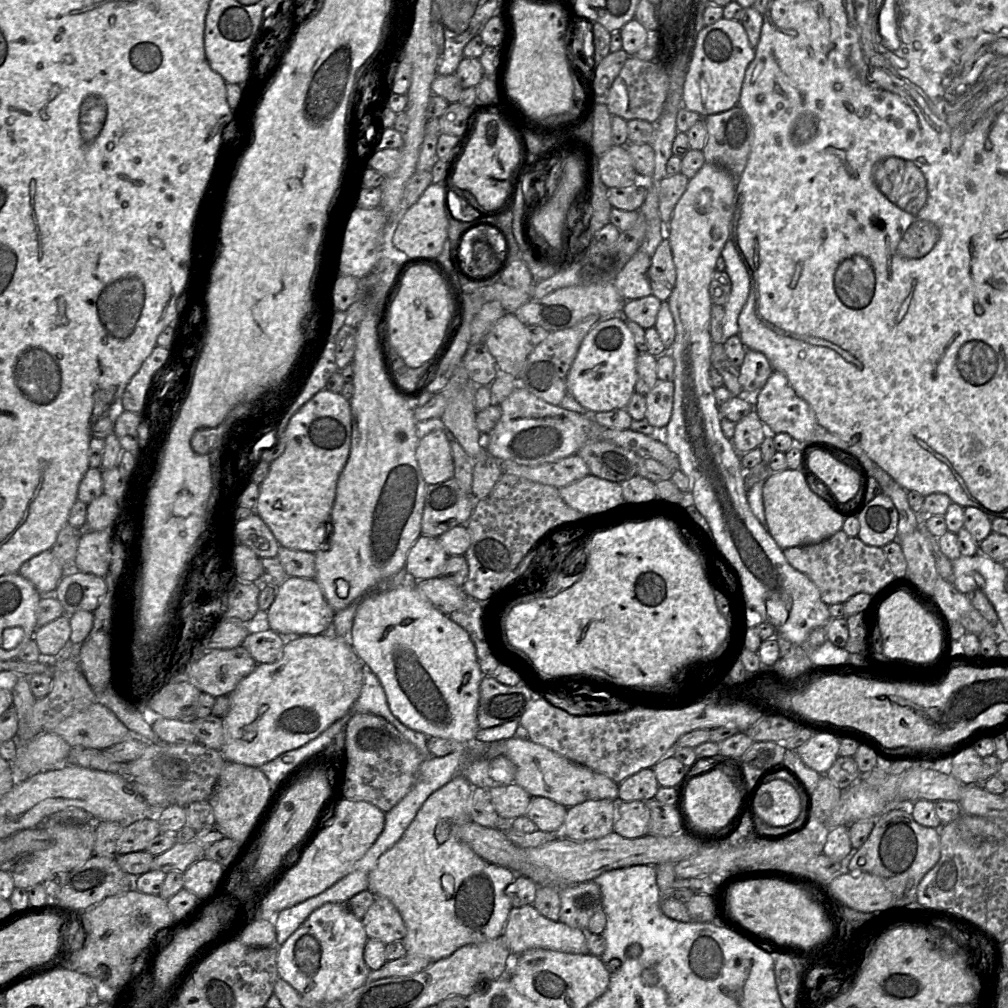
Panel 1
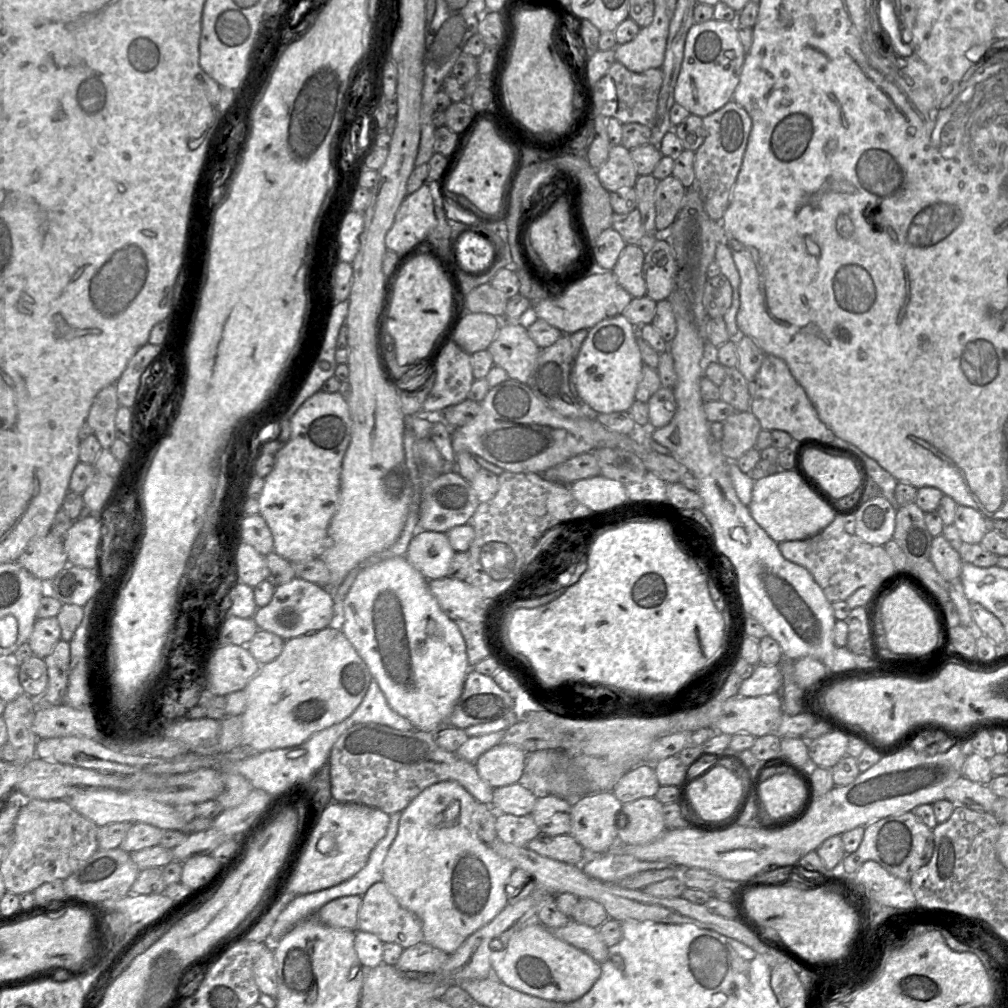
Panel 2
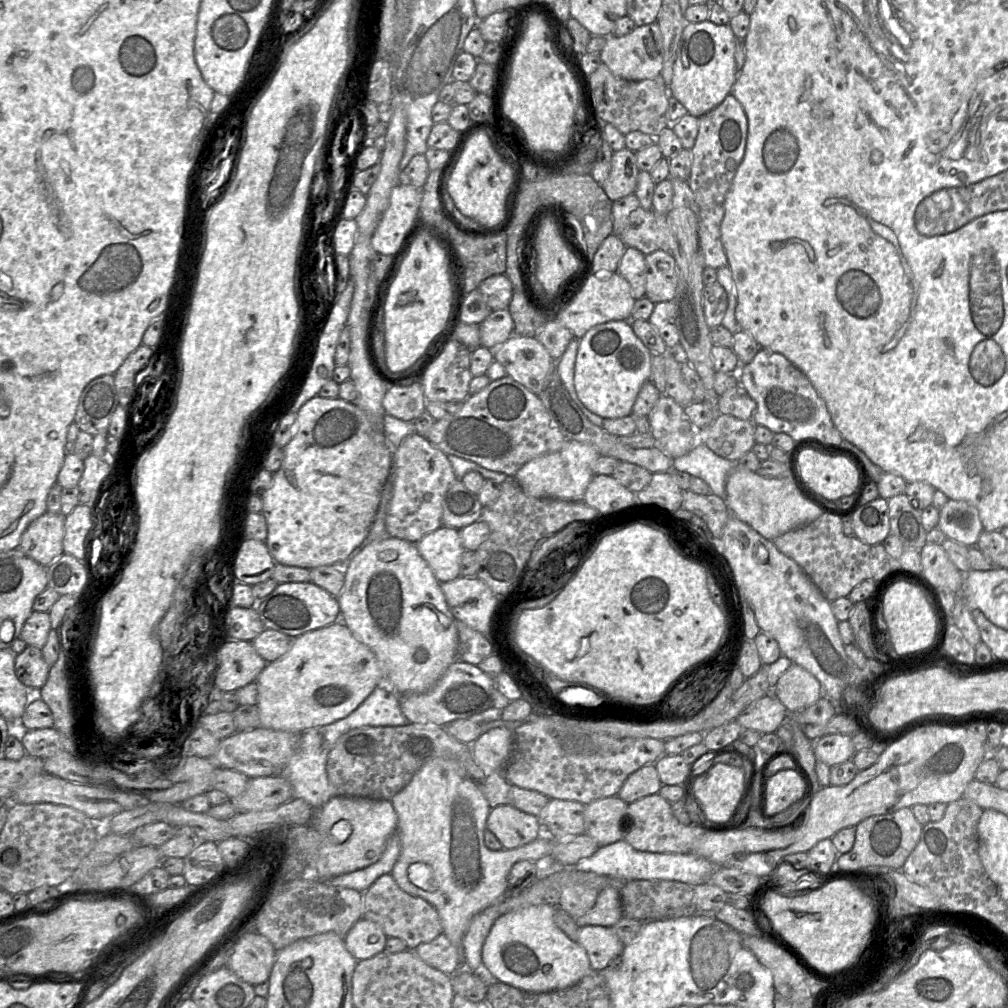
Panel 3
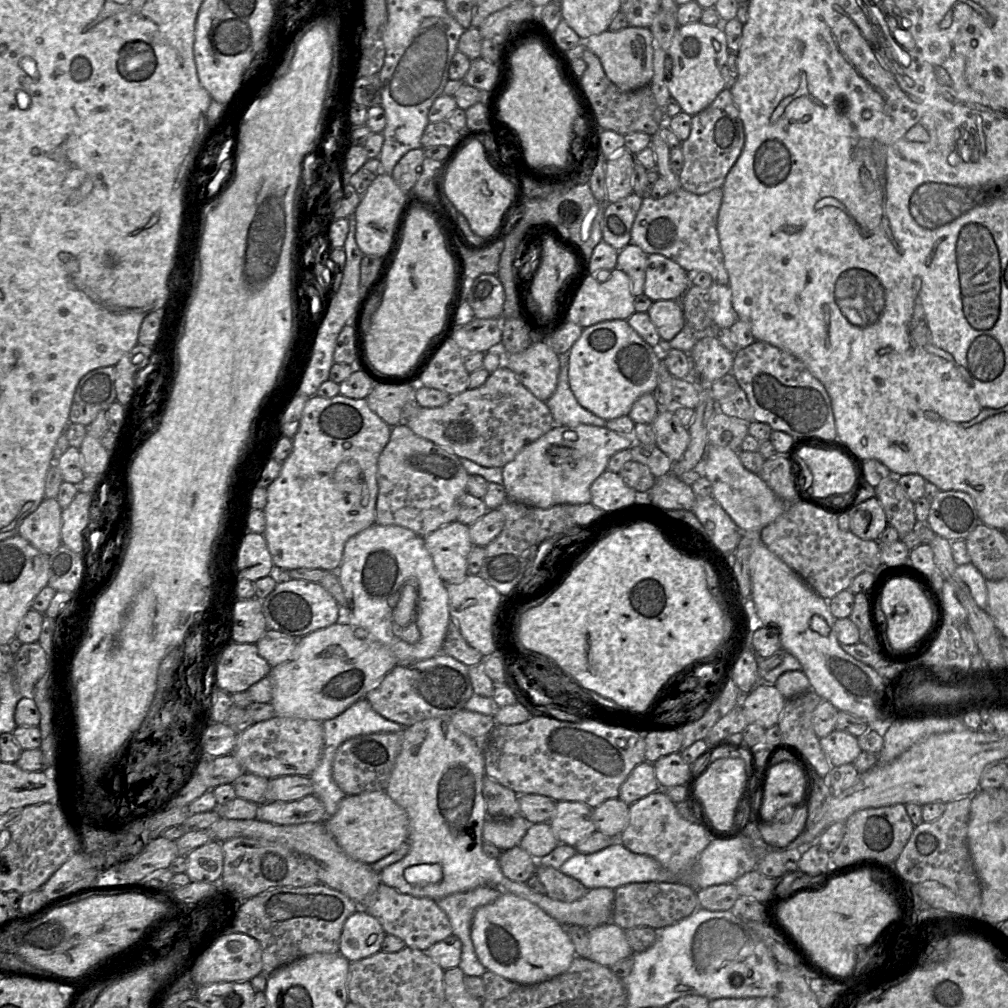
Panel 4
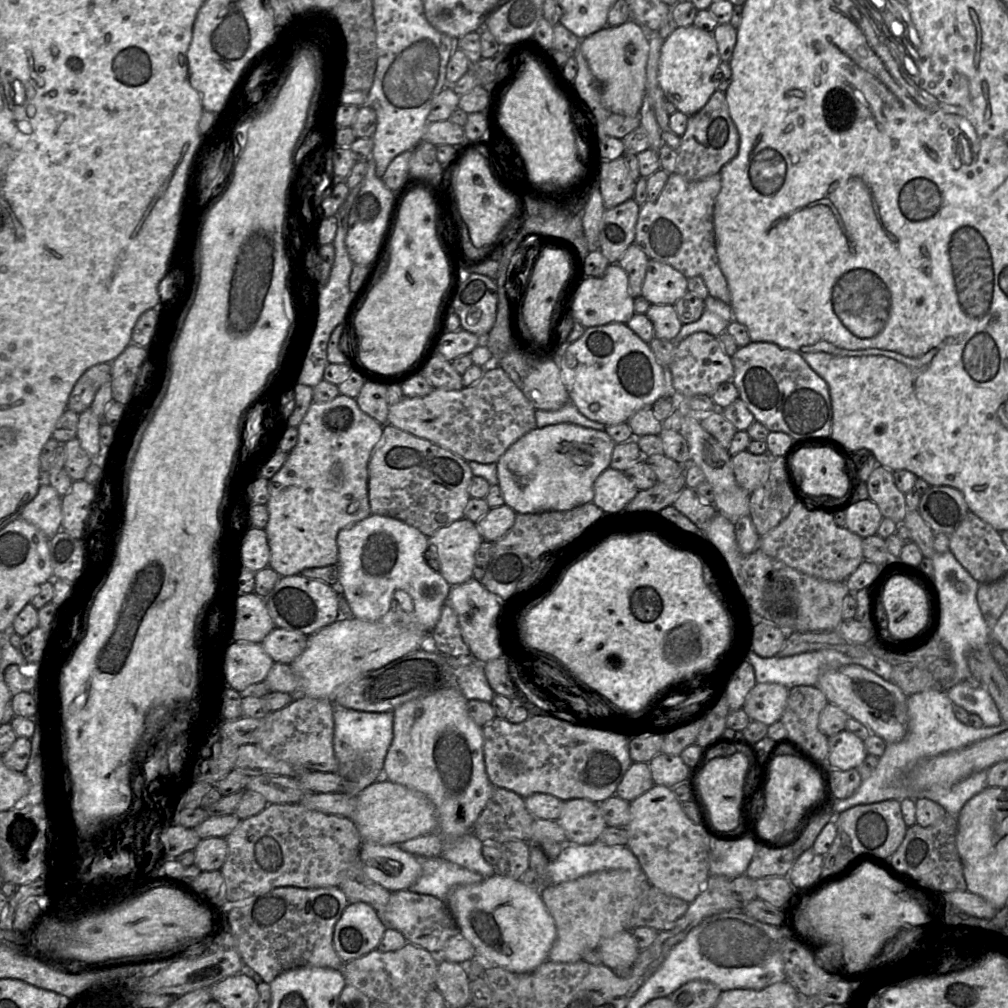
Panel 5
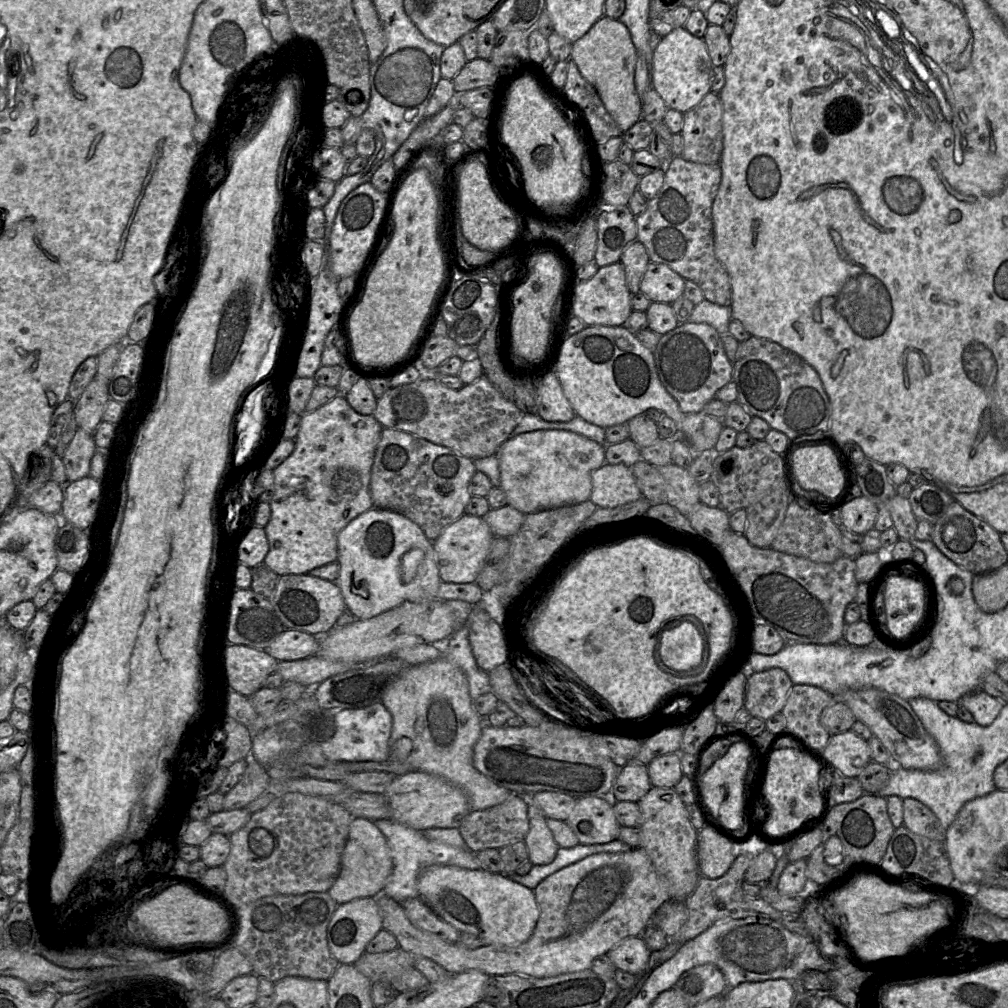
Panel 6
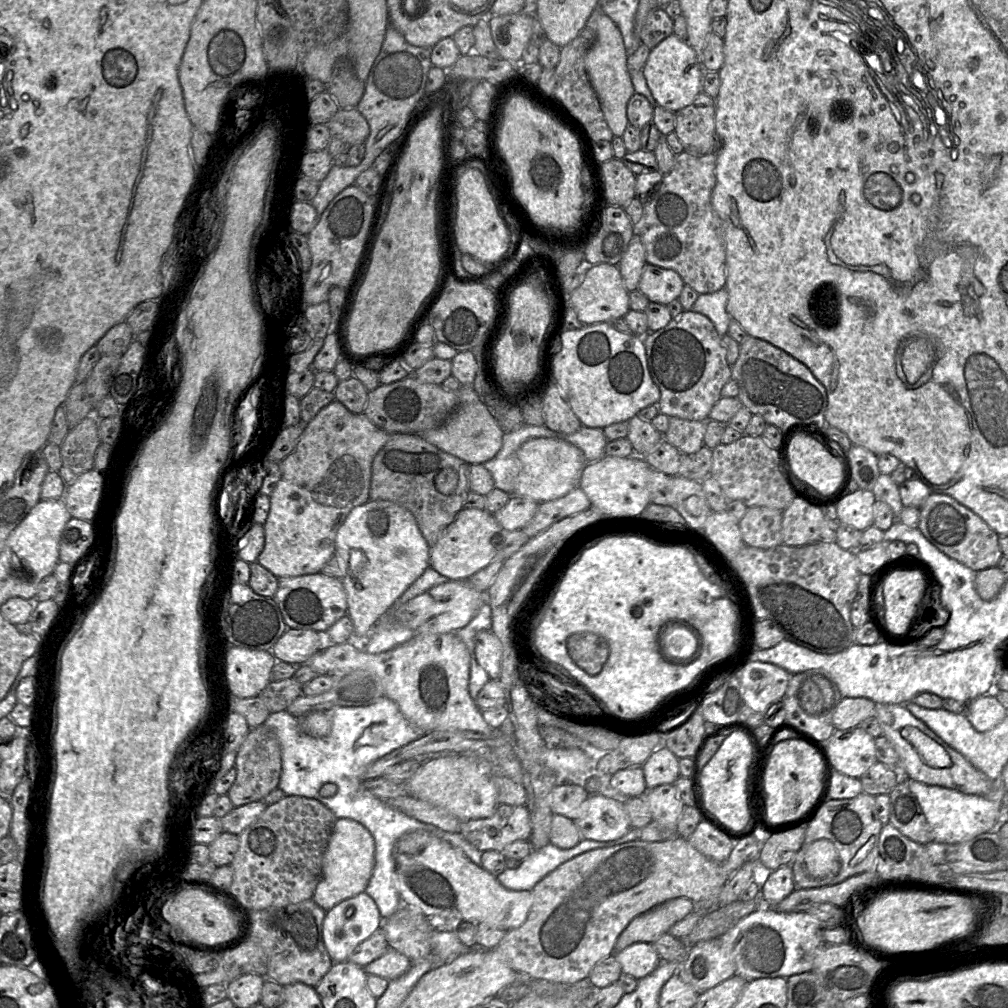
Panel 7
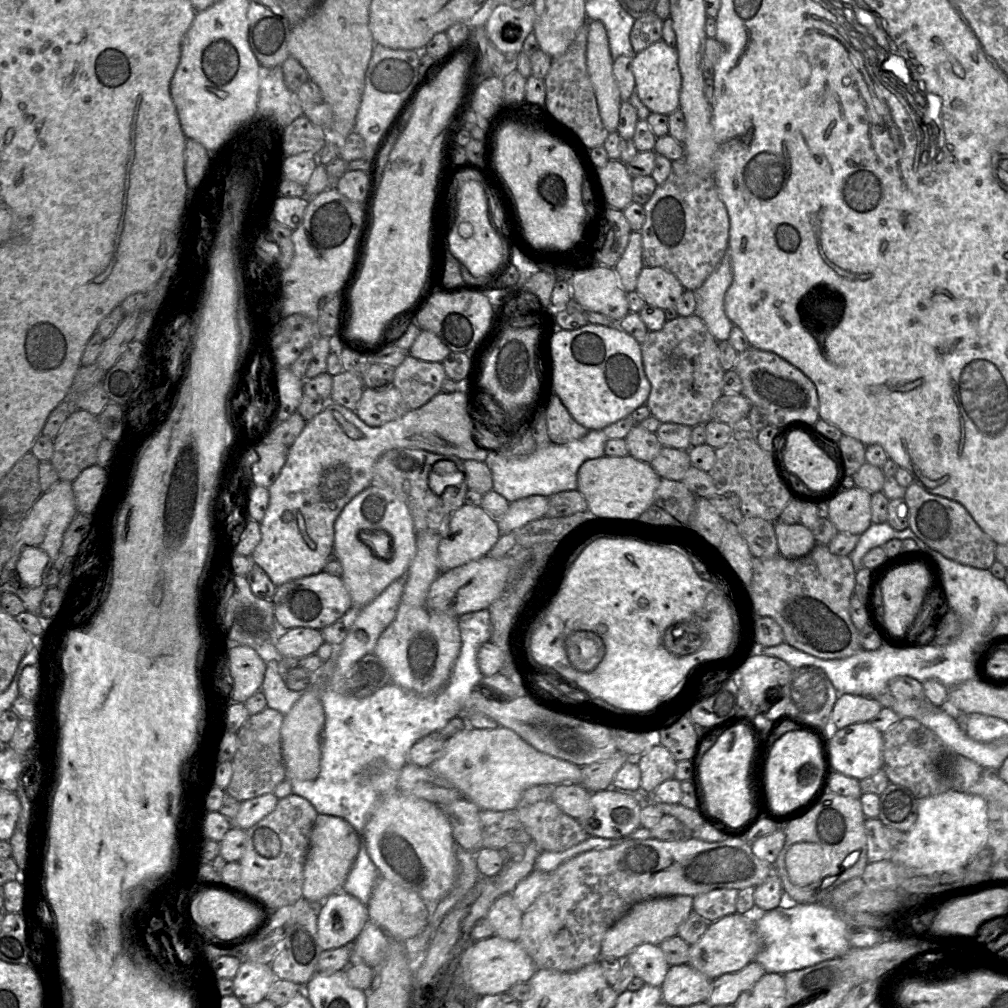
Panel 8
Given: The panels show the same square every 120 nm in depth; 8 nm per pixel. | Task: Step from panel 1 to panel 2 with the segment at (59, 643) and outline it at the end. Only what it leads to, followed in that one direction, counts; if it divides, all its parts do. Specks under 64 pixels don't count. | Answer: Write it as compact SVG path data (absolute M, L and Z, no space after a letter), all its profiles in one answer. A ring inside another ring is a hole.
M56 616L37 618L27 643L35 656L44 659L60 639L61 629Z

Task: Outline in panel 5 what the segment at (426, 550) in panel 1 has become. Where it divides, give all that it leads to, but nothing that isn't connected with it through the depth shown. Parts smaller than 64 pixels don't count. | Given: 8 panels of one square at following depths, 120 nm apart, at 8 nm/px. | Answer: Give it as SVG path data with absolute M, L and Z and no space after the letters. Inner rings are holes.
M465 517L429 537L429 550L439 562L439 572L451 586L472 578L475 553L482 541L476 523Z

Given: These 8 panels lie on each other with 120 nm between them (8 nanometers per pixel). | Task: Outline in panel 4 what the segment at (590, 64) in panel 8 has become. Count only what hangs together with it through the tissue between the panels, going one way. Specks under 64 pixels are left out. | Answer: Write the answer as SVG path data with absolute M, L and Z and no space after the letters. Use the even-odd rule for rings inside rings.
M628 26L619 31L606 30L585 39L585 46L596 55L609 80L622 91L634 91L650 85L653 77L653 35L650 27Z

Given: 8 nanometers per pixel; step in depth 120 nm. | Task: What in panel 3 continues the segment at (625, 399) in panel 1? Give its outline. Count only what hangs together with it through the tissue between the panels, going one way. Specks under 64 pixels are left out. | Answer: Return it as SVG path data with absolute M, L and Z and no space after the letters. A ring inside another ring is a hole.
M614 320L590 328L579 339L575 360L574 386L579 399L603 419L631 415L640 388L650 380L651 355L634 333L631 321Z

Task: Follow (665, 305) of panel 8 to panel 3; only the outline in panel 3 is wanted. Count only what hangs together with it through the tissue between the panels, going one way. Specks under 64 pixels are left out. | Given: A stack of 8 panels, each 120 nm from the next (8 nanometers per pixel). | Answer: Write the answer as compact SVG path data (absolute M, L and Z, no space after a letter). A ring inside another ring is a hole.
M663 250L645 256L645 297L654 304L672 301L676 294L677 265L674 257Z

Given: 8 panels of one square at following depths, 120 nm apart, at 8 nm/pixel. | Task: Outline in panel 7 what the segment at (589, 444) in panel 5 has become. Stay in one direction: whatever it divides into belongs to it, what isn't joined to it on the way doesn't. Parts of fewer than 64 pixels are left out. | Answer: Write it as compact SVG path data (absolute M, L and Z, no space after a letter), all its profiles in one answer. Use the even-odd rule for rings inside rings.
M533 438L517 451L519 474L514 483L514 494L535 502L560 498L579 486L586 458L581 449L573 444L553 438Z

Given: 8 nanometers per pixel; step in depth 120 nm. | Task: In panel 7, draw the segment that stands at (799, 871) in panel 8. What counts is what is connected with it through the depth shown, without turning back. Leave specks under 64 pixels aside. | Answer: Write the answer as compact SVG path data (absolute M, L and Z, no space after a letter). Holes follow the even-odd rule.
M827 839L812 842L804 860L808 874L814 878L824 878L829 874L837 874L840 869L838 852L834 844Z

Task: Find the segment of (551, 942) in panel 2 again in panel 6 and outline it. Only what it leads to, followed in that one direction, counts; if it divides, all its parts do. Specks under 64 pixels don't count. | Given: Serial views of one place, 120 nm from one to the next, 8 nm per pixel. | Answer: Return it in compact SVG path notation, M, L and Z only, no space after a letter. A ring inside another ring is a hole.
M432 865L425 868L418 879L421 898L441 919L461 933L472 933L497 947L517 947L532 935L539 919L539 908L534 891L512 881L508 875L482 869L470 870L452 865Z

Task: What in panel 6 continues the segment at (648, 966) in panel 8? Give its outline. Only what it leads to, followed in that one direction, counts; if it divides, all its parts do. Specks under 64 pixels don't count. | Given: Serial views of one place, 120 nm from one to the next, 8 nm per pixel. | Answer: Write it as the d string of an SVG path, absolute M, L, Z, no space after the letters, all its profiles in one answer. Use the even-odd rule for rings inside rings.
M641 936L624 939L614 946L606 955L617 969L635 976L648 970L651 951Z

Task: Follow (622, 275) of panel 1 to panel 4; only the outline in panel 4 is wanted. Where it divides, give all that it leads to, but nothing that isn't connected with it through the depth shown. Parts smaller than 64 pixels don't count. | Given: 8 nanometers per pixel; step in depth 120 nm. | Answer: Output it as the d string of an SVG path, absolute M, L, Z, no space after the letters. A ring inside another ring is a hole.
M631 243L618 252L616 268L629 277L634 297L643 294L647 256L640 247Z

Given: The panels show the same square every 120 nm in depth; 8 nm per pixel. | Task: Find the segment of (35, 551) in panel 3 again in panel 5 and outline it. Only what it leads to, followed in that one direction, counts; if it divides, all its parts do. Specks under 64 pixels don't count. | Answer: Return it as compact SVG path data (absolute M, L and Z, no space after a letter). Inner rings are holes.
M42 482L36 496L27 503L20 517L35 525L47 537L53 537L62 522L62 497L46 482Z

